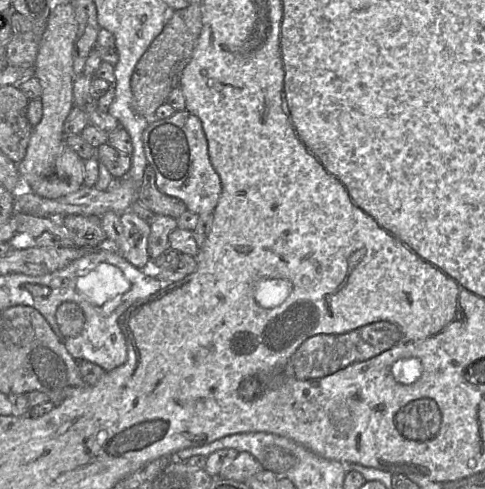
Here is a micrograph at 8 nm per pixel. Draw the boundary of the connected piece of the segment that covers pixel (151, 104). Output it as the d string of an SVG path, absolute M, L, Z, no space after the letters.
M201 2L170 11L163 30L141 56L131 77L132 107L137 114L154 117L157 108L167 102L171 91L179 87L182 72L192 57L201 29Z

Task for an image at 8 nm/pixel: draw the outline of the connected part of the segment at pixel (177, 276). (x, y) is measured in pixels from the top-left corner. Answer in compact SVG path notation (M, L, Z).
M172 248L147 263L148 275L163 284L178 282L192 274L197 267L197 259Z

